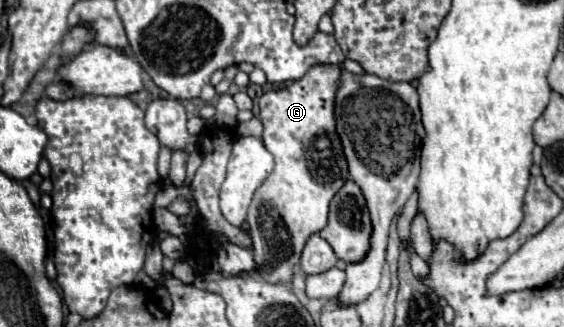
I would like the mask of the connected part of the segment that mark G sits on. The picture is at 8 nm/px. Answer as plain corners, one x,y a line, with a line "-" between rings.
312,66
304,78
292,82
288,88
282,88
278,92
266,92
260,96
260,120
264,124
262,142
266,150
274,156
276,168
272,174
264,180
264,184
256,190
254,200
248,208
248,232
252,238
252,256
256,258
256,270
254,274
268,284
278,282
290,282
294,276
294,268
300,262
302,248
306,240
320,232
326,226
328,220
328,204
334,198
334,194
344,186
344,182
350,178
346,158
342,152
340,138
334,130
334,92
338,88
342,66

